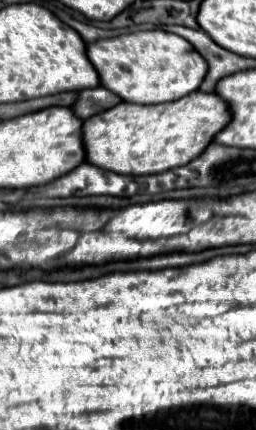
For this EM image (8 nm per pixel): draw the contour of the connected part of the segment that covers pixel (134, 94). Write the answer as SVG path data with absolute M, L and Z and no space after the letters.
M165 30L131 32L117 38L97 40L87 46L87 54L99 72L101 86L115 92L121 100L135 104L179 100L199 90L207 74L207 60L203 60L187 40Z

